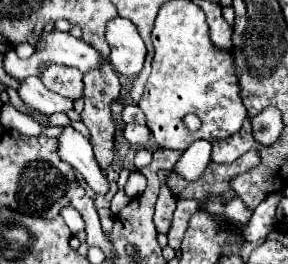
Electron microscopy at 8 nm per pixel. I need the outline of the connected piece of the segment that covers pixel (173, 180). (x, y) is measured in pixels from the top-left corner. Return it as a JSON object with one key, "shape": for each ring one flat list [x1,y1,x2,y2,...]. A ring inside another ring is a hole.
{"shape":[[256,150,246,152,244,156,240,156,238,160,234,160,232,164,216,164,210,162,204,170,204,174,200,176,200,180,196,182,188,182,184,180,180,174,176,174,174,170,168,176,168,188,172,190,172,194,180,200,180,198,196,198,200,200,200,208,204,210,204,202,210,194,224,194,226,198,234,198,234,192,230,190,230,180,232,176,238,176,240,172,248,172,252,168,252,164,260,164,260,154]]}

